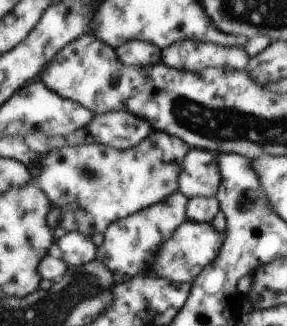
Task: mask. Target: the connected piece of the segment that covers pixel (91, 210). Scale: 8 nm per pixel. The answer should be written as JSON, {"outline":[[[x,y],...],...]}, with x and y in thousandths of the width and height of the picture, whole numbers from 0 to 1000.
{"outline":[[[537,402],[523,423],[446,460],[341,442],[181,457],[139,488],[129,479],[101,482],[94,521],[111,543],[108,561],[132,571],[178,617],[178,632],[206,644],[202,693],[230,712],[261,706],[321,727],[328,715],[362,718],[404,678],[498,650],[624,589],[631,500],[659,466],[662,451],[620,420]]]}

